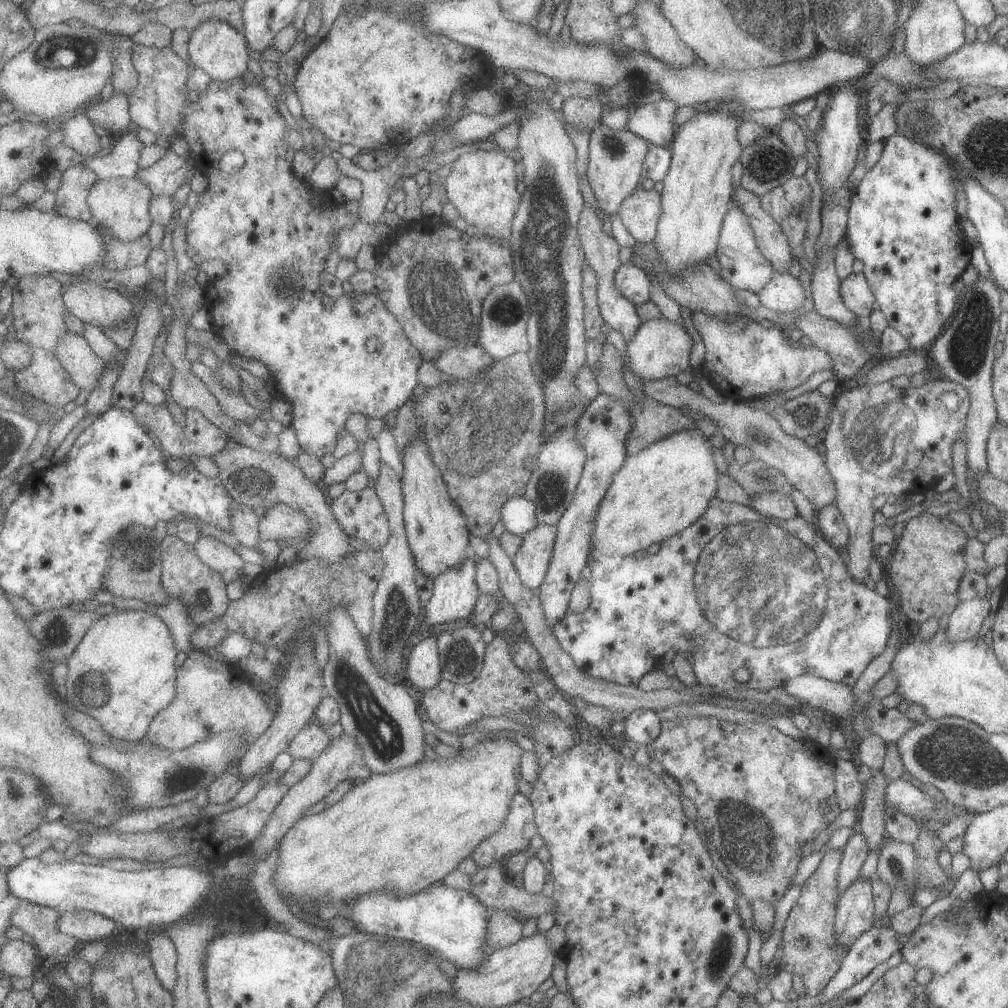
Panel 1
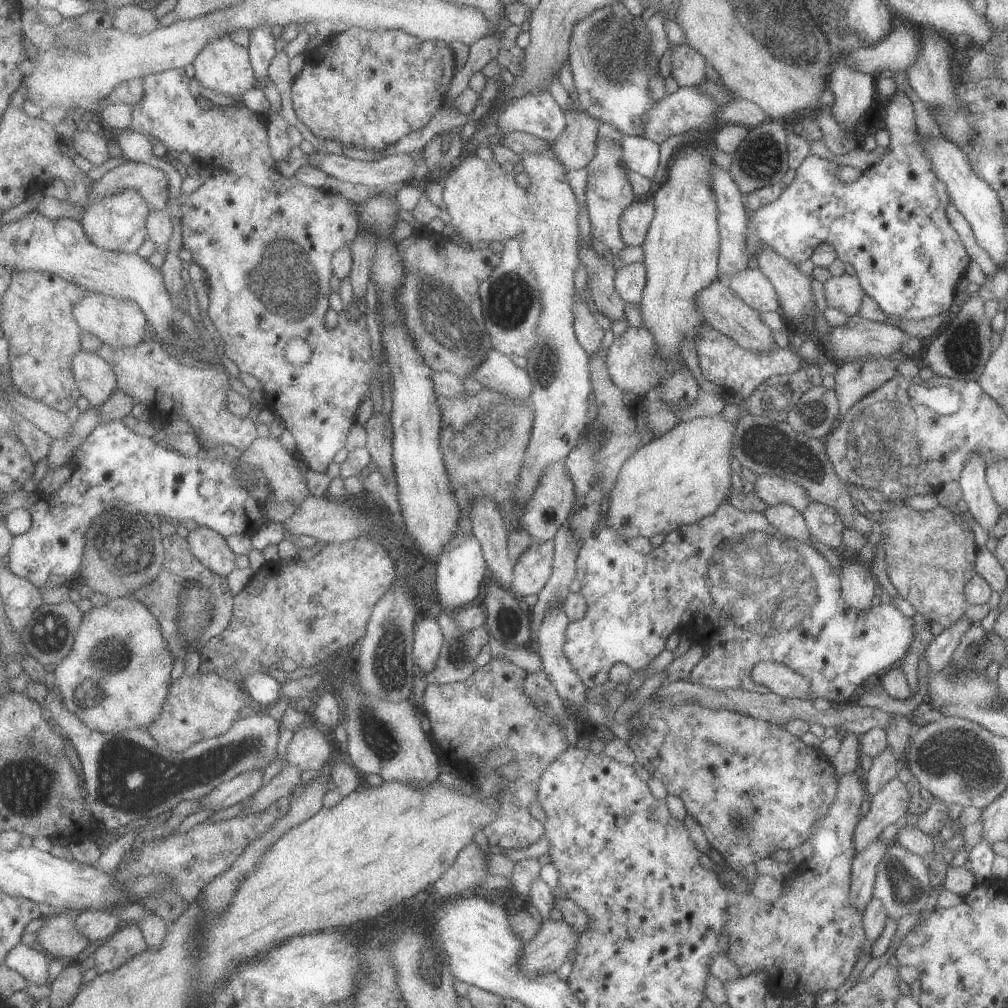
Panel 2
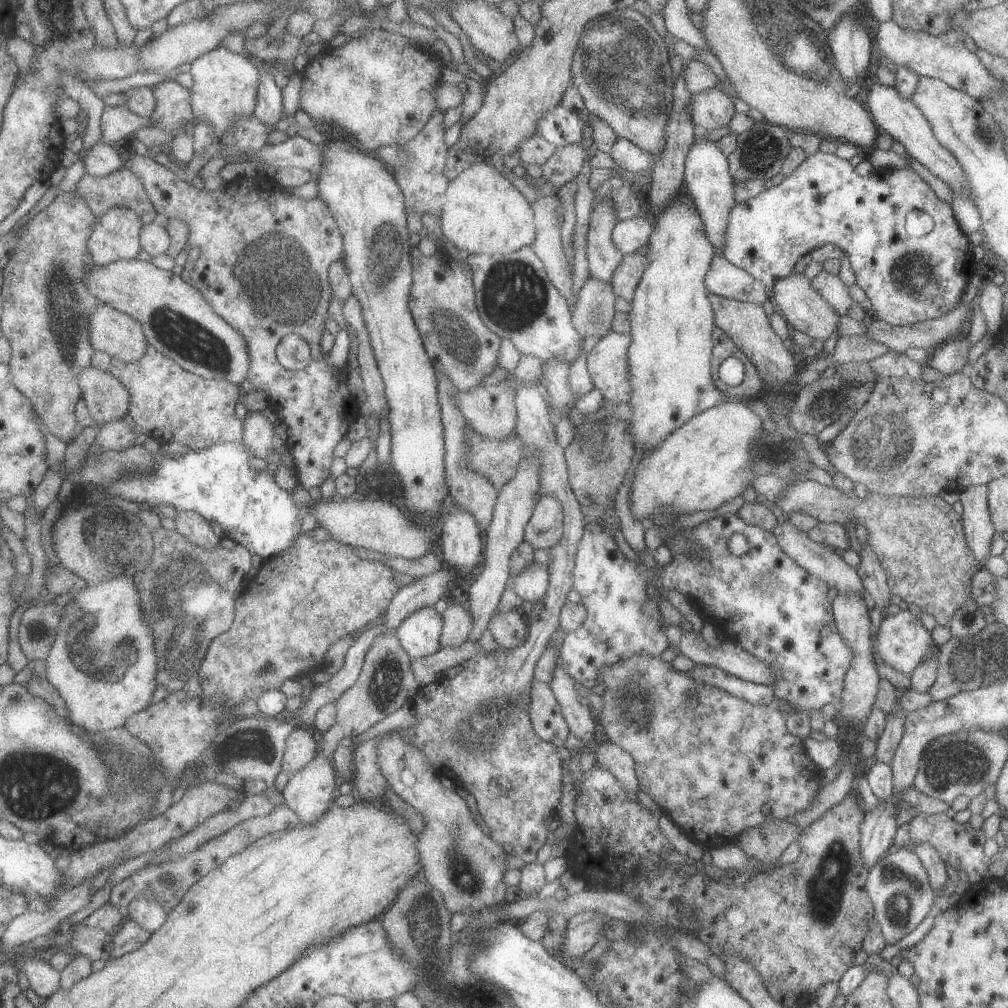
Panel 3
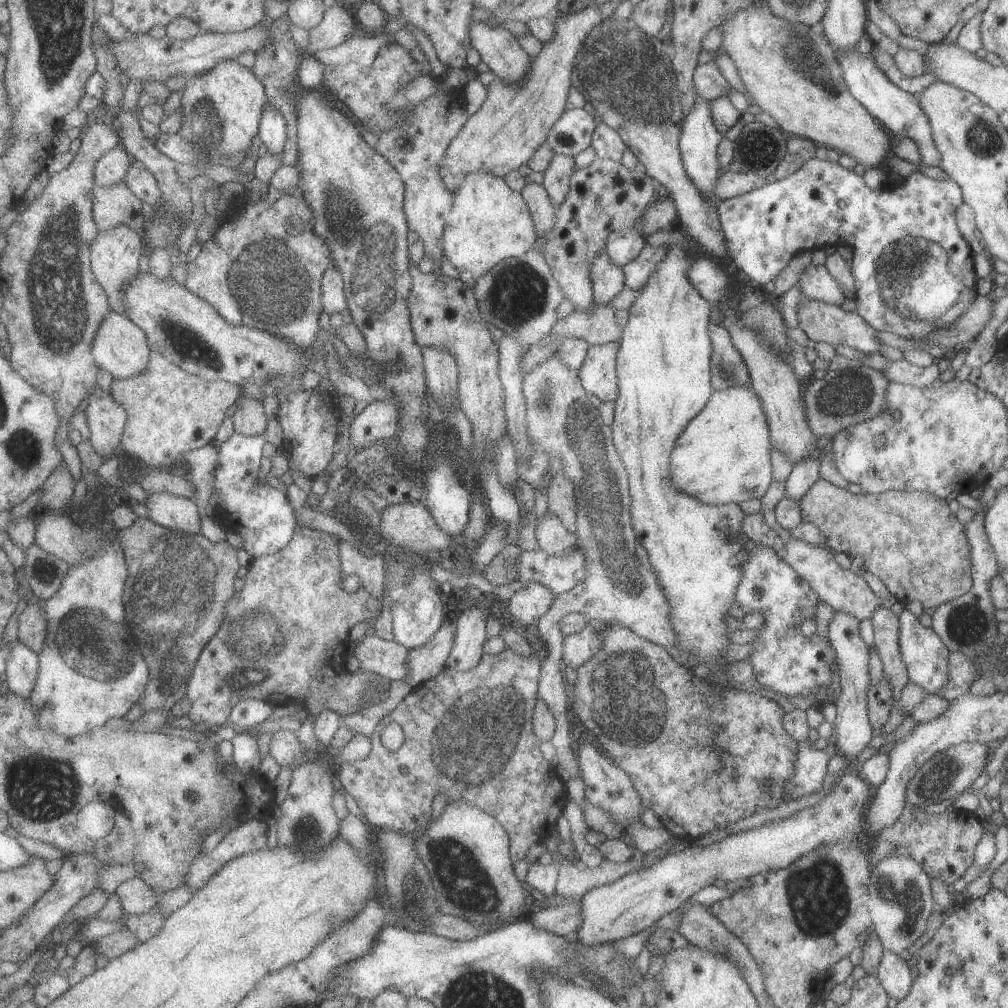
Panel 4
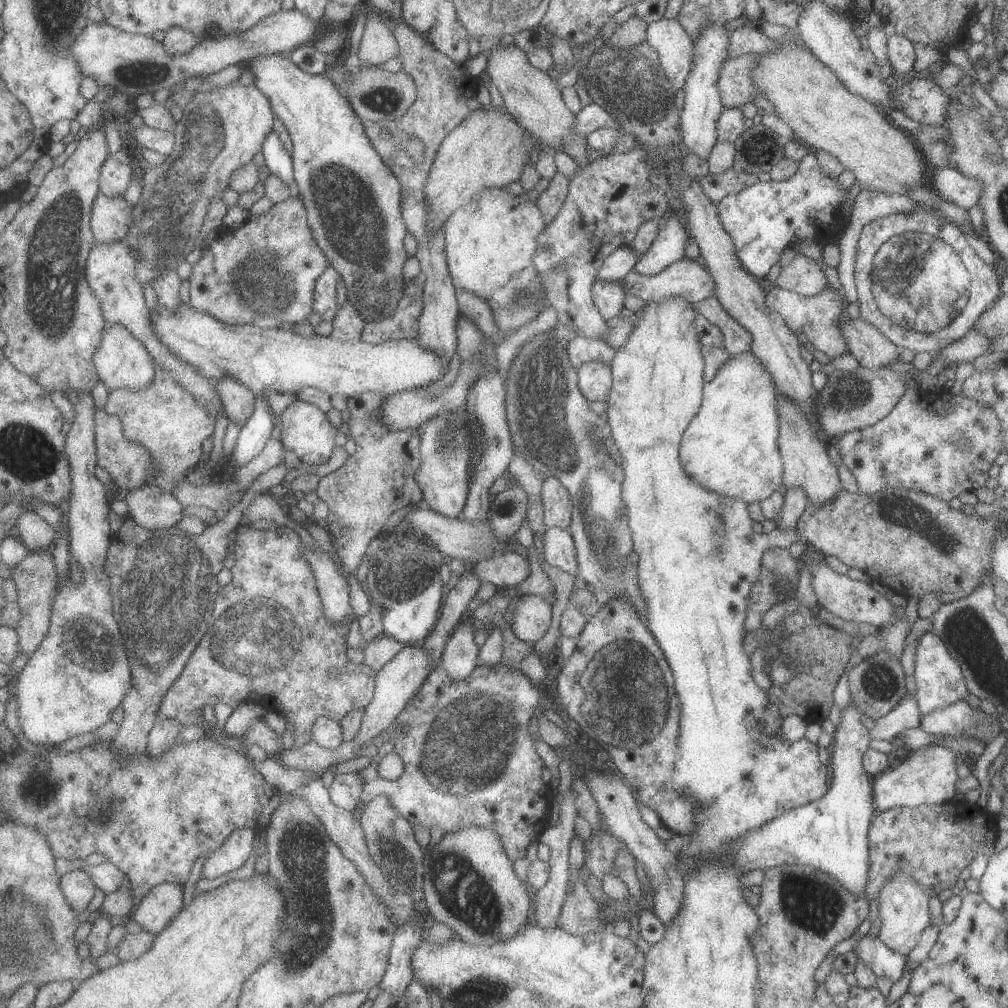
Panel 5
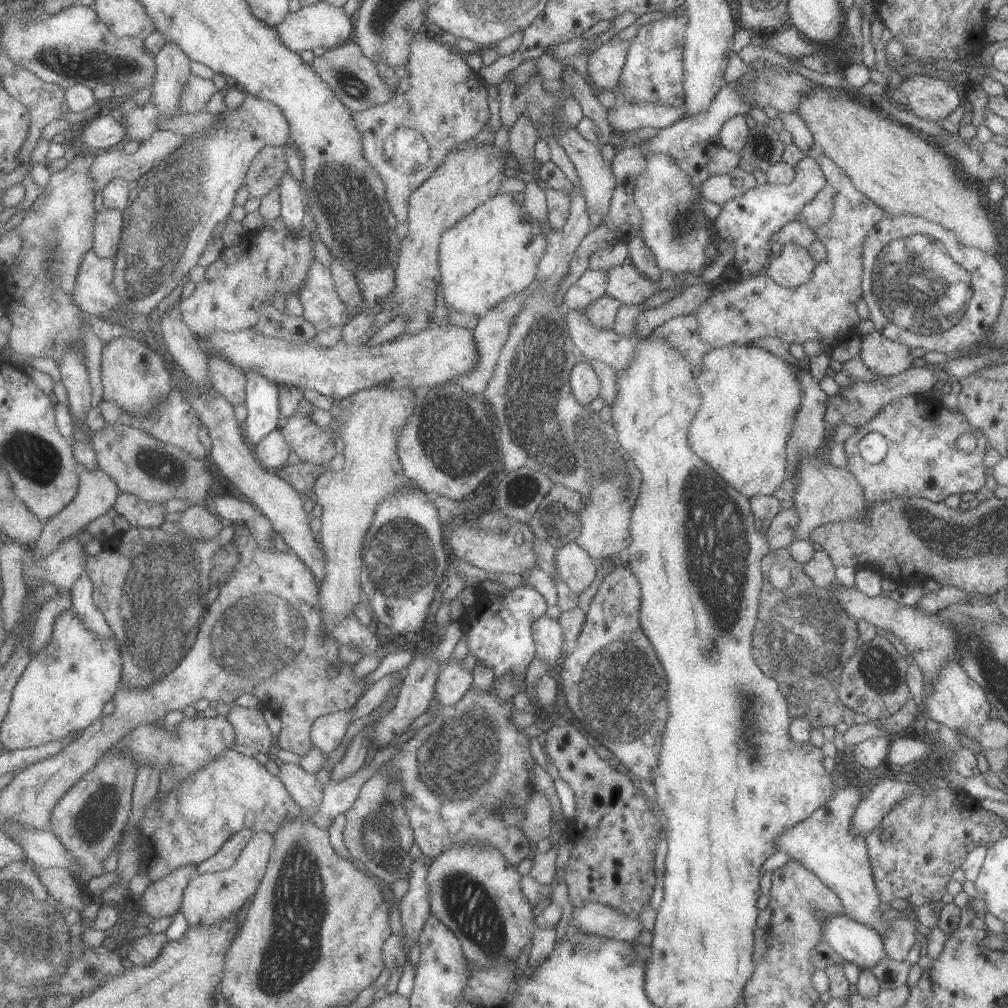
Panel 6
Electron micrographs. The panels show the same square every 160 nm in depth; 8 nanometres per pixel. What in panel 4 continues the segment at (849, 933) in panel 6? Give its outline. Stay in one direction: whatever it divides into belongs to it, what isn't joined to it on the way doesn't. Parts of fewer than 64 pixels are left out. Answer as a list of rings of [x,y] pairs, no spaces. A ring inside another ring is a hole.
[[[883,949],[876,969],[876,977],[888,997],[900,1001],[907,996],[912,980],[910,968],[905,961],[902,961],[895,953]]]

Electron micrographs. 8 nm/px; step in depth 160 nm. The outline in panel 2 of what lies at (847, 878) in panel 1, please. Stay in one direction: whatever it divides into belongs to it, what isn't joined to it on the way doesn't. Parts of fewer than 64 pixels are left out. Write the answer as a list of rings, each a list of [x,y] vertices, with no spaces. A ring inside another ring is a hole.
[[[897,777],[880,788],[870,802],[870,809],[858,820],[852,832],[852,846],[855,853],[878,838],[889,824],[903,819],[907,814],[910,794]]]

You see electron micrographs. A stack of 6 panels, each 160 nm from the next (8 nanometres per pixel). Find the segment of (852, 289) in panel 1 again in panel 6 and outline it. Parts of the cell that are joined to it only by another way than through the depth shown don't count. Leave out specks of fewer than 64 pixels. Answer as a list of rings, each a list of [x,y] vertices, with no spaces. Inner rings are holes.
[[[792,242],[783,245],[777,258],[771,255],[771,261],[763,273],[781,288],[794,289],[809,282],[815,265],[808,249]]]

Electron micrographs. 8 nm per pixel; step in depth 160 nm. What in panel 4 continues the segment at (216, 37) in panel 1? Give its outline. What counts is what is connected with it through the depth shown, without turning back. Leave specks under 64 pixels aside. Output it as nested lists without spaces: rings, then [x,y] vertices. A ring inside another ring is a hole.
[[[223,59],[211,70],[187,79],[180,95],[184,124],[179,132],[186,139],[194,137],[198,144],[217,154],[249,152],[269,100],[266,86],[252,68],[239,64],[237,59]]]

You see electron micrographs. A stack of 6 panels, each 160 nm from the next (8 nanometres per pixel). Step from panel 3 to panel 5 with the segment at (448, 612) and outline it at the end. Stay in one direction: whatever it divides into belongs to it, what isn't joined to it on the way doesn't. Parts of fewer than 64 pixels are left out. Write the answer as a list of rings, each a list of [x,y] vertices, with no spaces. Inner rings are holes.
[[[407,645],[391,662],[378,671],[376,695],[366,708],[362,729],[355,741],[360,745],[371,745],[375,736],[379,736],[383,730],[387,730],[391,724],[397,722],[397,717],[405,710],[407,701],[419,690],[431,672],[431,664],[428,652],[423,647]]]

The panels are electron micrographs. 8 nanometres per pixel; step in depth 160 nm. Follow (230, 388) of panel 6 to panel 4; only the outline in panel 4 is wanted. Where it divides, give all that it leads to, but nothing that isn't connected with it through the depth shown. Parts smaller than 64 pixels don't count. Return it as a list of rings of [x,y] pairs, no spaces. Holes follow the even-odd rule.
[[[243,392],[235,407],[236,412],[230,420],[233,421],[238,434],[250,437],[265,434],[269,418],[267,418],[267,414],[263,410],[262,399],[254,399]]]

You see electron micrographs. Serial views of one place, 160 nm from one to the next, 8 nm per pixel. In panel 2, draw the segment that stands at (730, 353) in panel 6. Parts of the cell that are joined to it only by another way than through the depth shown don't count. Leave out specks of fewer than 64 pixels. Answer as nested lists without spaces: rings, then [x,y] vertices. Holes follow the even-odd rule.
[[[714,415],[711,417],[701,417],[701,418],[694,418],[689,421],[685,422],[677,422],[676,425],[672,426],[672,428],[659,436],[659,438],[655,437],[651,442],[648,442],[646,445],[643,445],[642,447],[639,447],[632,455],[631,458],[628,458],[619,469],[619,474],[617,475],[615,484],[613,485],[613,488],[609,491],[608,494],[608,509],[606,512],[606,515],[600,519],[598,522],[598,525],[595,527],[594,533],[587,537],[580,546],[580,549],[577,552],[576,556],[576,569],[575,569],[575,576],[574,578],[577,579],[580,583],[580,593],[581,596],[584,596],[584,599],[586,600],[586,613],[583,618],[580,618],[576,621],[568,621],[567,626],[564,628],[564,643],[563,643],[563,654],[565,655],[565,658],[569,661],[569,664],[573,667],[573,670],[576,672],[576,675],[581,679],[581,682],[583,683],[583,686],[586,689],[591,689],[596,685],[602,685],[604,682],[608,681],[607,677],[607,671],[613,664],[617,664],[617,662],[625,664],[625,666],[628,666],[633,671],[638,671],[640,669],[643,669],[649,661],[657,656],[659,652],[662,651],[663,647],[663,640],[665,640],[671,633],[676,632],[676,625],[678,622],[685,622],[685,615],[691,614],[693,618],[695,618],[695,614],[693,614],[693,608],[699,609],[699,612],[701,612],[701,616],[709,616],[709,628],[711,628],[711,632],[709,632],[709,659],[707,659],[707,652],[704,653],[704,656],[702,657],[699,662],[693,667],[693,670],[688,675],[687,681],[691,681],[692,683],[702,684],[704,687],[712,688],[712,689],[729,689],[729,690],[735,690],[735,689],[741,689],[746,691],[755,690],[755,684],[753,684],[754,680],[751,678],[750,670],[754,666],[754,664],[757,664],[759,661],[771,661],[772,663],[779,663],[782,665],[785,665],[786,667],[789,667],[791,670],[794,670],[795,672],[798,672],[805,680],[809,681],[810,684],[810,694],[808,695],[807,700],[814,700],[815,698],[823,698],[827,700],[832,705],[838,705],[842,706],[847,702],[847,697],[850,694],[853,694],[855,692],[855,688],[857,688],[858,685],[863,682],[863,680],[869,678],[871,674],[877,674],[879,670],[883,670],[885,666],[887,668],[891,668],[891,664],[895,664],[899,658],[903,658],[907,652],[907,648],[909,648],[909,643],[912,640],[912,632],[913,628],[911,627],[911,619],[909,617],[905,617],[900,611],[897,610],[895,607],[895,604],[893,603],[879,603],[875,604],[875,606],[870,606],[866,611],[858,611],[854,608],[851,608],[841,596],[840,593],[840,582],[838,580],[839,576],[837,573],[835,573],[835,569],[833,569],[833,566],[831,563],[817,550],[814,549],[811,545],[808,545],[806,542],[797,542],[797,541],[789,541],[787,542],[785,539],[780,537],[778,534],[775,533],[775,528],[773,528],[772,524],[769,524],[766,521],[766,518],[761,513],[756,512],[743,512],[740,510],[737,510],[735,507],[732,507],[726,500],[726,496],[729,494],[731,490],[731,483],[729,482],[729,476],[731,476],[731,469],[729,468],[729,454],[731,455],[732,448],[732,434],[734,431],[734,424],[732,422],[729,422],[728,420],[725,420],[721,415]],[[654,534],[663,534],[665,535],[662,543],[657,546],[656,548],[652,548],[649,553],[647,554],[640,554],[637,553],[630,545],[627,545],[625,541],[629,540],[630,538],[637,537],[637,536],[643,536],[647,539],[649,539]]]

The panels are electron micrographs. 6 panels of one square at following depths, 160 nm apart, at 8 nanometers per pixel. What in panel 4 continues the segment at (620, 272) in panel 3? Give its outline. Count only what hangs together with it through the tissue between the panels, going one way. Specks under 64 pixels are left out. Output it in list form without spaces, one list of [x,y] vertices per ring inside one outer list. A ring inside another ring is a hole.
[[[646,244],[639,254],[622,266],[624,286],[631,290],[640,290],[647,282],[647,277],[663,258],[665,246],[651,247]]]

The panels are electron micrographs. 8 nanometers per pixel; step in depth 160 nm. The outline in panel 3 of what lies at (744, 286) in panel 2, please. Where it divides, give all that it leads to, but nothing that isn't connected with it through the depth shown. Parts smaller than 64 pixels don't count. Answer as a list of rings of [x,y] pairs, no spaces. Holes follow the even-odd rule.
[[[720,254],[713,255],[704,283],[709,293],[726,299],[754,305],[762,305],[767,298],[771,299],[771,290],[766,284],[727,262]]]

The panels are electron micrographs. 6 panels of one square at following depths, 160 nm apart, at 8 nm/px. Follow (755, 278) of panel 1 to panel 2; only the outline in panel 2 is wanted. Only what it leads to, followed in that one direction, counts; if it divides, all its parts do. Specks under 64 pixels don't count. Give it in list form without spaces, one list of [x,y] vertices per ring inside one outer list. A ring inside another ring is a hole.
[[[712,162],[711,176],[711,188],[716,198],[718,210],[716,220],[719,235],[718,274],[719,277],[727,278],[749,268],[748,265],[752,260],[752,254],[746,249],[747,209],[745,209],[743,195],[731,180],[729,172],[724,172]]]

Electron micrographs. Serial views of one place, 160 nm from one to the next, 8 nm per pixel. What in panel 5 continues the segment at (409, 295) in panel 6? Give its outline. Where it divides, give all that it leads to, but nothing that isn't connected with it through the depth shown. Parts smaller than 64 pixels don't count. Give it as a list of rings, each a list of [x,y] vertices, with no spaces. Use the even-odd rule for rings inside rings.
[[[483,105],[470,112],[442,140],[431,163],[425,190],[430,206],[430,216],[426,220],[428,229],[436,231],[443,226],[454,210],[464,207],[483,189],[495,187],[506,190],[509,182],[520,177],[536,142],[539,140],[505,111],[503,105],[501,109]]]

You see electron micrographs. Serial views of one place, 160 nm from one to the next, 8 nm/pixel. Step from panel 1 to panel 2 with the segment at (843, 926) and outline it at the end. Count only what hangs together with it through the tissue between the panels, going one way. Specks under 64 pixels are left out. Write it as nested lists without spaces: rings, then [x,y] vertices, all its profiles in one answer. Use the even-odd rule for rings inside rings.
[[[878,838],[853,855],[848,890],[849,904],[860,913],[871,900],[876,868],[886,847]]]

